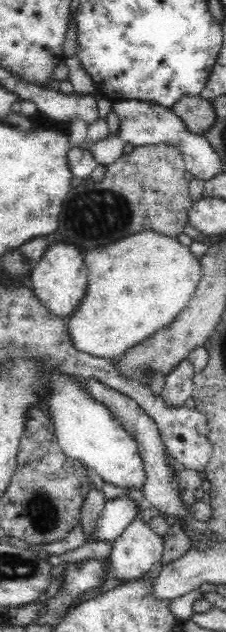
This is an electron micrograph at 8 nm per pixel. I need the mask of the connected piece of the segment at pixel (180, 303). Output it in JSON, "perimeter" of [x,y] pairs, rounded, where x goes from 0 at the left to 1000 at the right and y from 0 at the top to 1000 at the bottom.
{"perimeter":[[[628,366],[611,372],[575,372],[558,378],[496,384],[487,391],[425,391],[389,397],[372,407],[381,407],[372,410],[381,426],[398,429],[389,457],[345,489],[327,489],[292,502],[292,527],[336,555],[407,562],[425,568],[531,568],[558,555],[628,546],[690,524],[761,511],[770,502],[850,473],[876,445],[894,438],[876,407],[858,407],[823,388],[805,388],[788,378],[681,366]]]}

